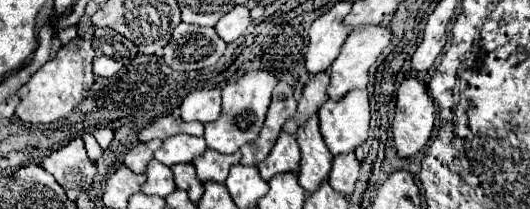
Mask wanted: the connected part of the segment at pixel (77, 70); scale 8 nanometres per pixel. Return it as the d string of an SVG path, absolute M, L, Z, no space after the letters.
M74 38L66 46L60 48L54 60L46 62L20 90L20 104L16 108L16 116L22 122L56 122L68 112L72 112L80 100L84 100L86 92L94 84L94 74L92 74L92 58L94 50L90 40Z

